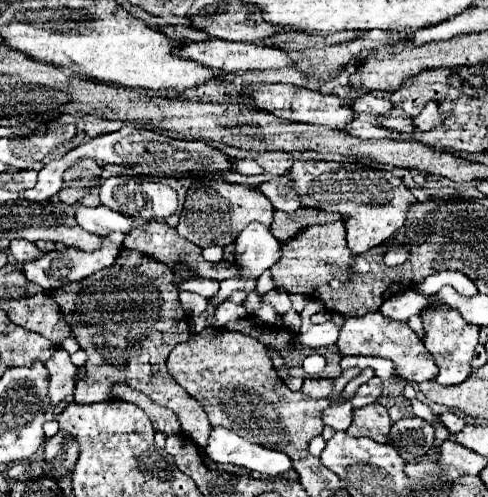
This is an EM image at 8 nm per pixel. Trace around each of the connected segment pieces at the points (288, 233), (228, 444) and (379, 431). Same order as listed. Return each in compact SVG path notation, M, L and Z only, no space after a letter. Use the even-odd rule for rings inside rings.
M301 207L295 213L275 211L271 233L275 235L275 239L279 243L285 243L293 235L297 235L299 231L303 231L305 227L323 225L323 223L331 223L331 221L339 221L339 219L341 219L341 215L337 215L337 213L325 213L325 211L307 209L307 207Z
M213 427L209 441L207 441L207 447L205 447L205 453L215 463L233 463L233 465L245 467L249 471L257 471L263 477L277 477L277 475L283 475L285 471L291 469L291 459L285 453L275 451L275 449L267 449L263 445L253 445L225 427Z
M371 403L367 407L355 409L353 411L353 423L347 429L349 435L353 437L371 437L377 443L387 443L389 441L389 427L391 419L387 409L381 403Z

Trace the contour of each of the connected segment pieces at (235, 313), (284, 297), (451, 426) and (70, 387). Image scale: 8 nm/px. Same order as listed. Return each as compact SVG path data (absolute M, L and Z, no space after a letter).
M225 301L225 303L221 303L221 311L215 313L211 327L221 329L221 327L225 327L225 323L229 323L229 321L233 321L233 319L241 319L241 317L245 317L245 315L247 315L247 311L245 311L243 305L235 305L235 303L231 303L231 301Z
M277 289L269 291L267 295L263 295L263 301L265 301L265 303L269 303L269 305L273 305L281 315L285 315L285 313L291 309L289 295L287 295L287 293L283 293L283 291L277 291Z
M453 411L443 413L443 415L441 415L441 421L445 423L445 427L447 427L451 433L459 433L459 431L465 427L465 421L463 421L457 413L453 413Z
M57 349L53 353L53 357L45 363L45 367L51 373L51 381L49 381L49 399L51 399L51 403L45 411L45 419L49 421L49 419L53 419L55 405L59 405L63 399L73 395L73 391L75 391L73 375L75 375L77 367L71 363L69 353L63 351L63 349Z

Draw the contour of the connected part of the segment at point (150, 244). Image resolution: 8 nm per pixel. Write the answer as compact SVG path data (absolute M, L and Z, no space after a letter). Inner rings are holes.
M149 221L149 223L143 223L143 225L137 225L133 227L133 231L129 231L125 235L125 243L123 243L127 249L137 249L153 259L157 259L159 263L165 263L169 269L175 267L175 263L181 263L185 267L189 267L189 271L193 271L197 277L207 277L207 279L215 279L215 281L223 281L223 279L229 279L237 273L237 265L231 265L231 267L225 267L225 263L209 263L203 259L201 255L201 249L193 243L189 243L187 239L183 239L181 235L177 235L177 231L173 227L169 227L165 221Z

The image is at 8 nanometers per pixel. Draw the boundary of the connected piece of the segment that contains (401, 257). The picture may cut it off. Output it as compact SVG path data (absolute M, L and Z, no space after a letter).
M399 245L399 247L391 247L385 255L383 255L383 263L387 267L395 267L395 265L403 265L405 261L409 261L409 249Z

